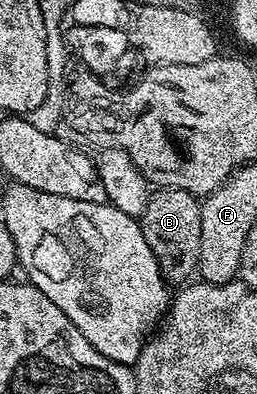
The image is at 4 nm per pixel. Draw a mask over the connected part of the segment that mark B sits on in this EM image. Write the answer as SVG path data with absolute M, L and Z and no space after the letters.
M168 187L155 190L149 196L146 208L140 216L142 232L144 241L148 241L148 249L152 249L167 284L185 284L197 272L200 257L201 216L202 204L199 196L187 191Z

